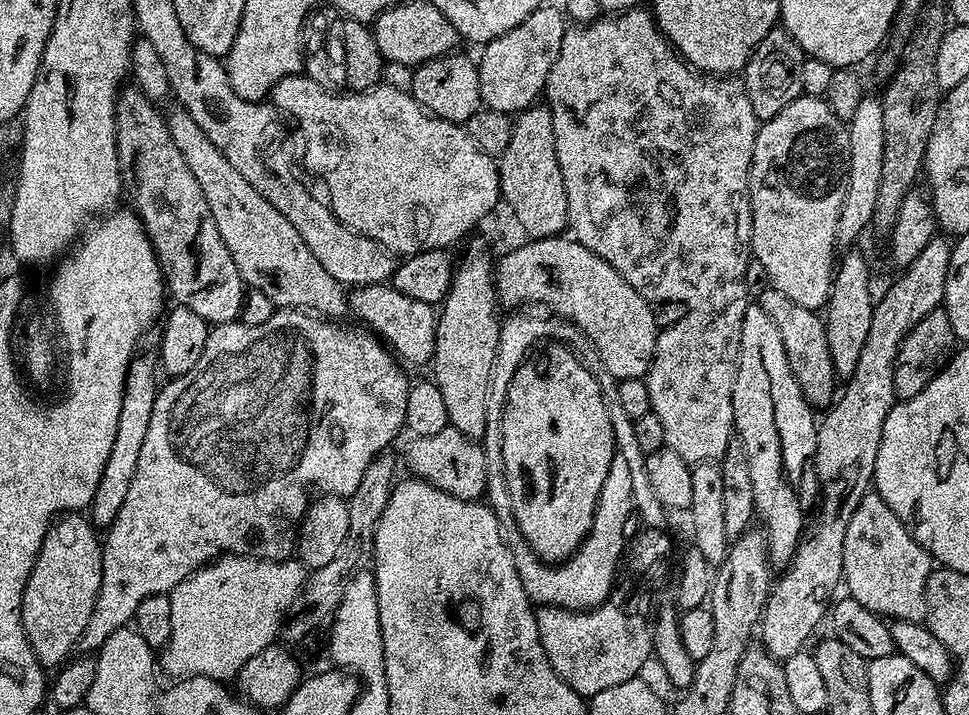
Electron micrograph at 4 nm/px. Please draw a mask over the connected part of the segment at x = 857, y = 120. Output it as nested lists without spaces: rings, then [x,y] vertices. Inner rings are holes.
[[[865,94],[862,98],[862,103],[858,106],[858,111],[854,114],[852,120],[847,121],[848,133],[850,134],[850,166],[848,167],[848,185],[846,186],[846,202],[842,202],[842,214],[838,216],[838,226],[836,227],[836,242],[840,246],[852,246],[856,239],[863,234],[864,231],[869,231],[872,219],[874,218],[874,205],[878,199],[878,185],[882,178],[882,106],[883,99],[879,95]]]

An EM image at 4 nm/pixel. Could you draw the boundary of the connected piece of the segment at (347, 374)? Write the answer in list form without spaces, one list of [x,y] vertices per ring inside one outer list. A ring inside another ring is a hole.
[[[276,310],[272,316],[262,322],[262,326],[250,326],[249,324],[241,324],[233,322],[230,324],[215,325],[209,331],[206,338],[206,346],[202,350],[202,358],[198,358],[194,370],[190,370],[181,376],[171,377],[167,381],[168,385],[161,387],[156,394],[153,412],[150,414],[150,426],[147,427],[146,438],[143,439],[142,450],[139,451],[137,469],[134,470],[133,480],[130,482],[129,489],[126,493],[125,501],[122,502],[121,509],[118,510],[117,517],[114,518],[111,525],[106,529],[106,535],[102,540],[104,553],[102,554],[102,586],[98,590],[98,598],[94,602],[94,610],[90,614],[90,622],[86,626],[86,630],[82,634],[79,647],[84,650],[92,650],[88,648],[103,649],[104,640],[114,634],[114,630],[125,627],[135,617],[138,610],[138,602],[142,602],[142,598],[150,598],[154,594],[171,594],[183,580],[194,575],[199,568],[212,563],[213,560],[219,560],[221,556],[227,554],[230,556],[252,556],[255,560],[286,560],[293,555],[294,545],[298,539],[298,529],[301,520],[304,518],[304,512],[308,509],[310,501],[314,494],[321,496],[343,496],[347,497],[354,494],[354,489],[358,487],[358,482],[362,482],[362,474],[366,470],[366,466],[370,466],[370,462],[374,462],[374,458],[379,456],[381,452],[391,449],[393,446],[392,439],[404,428],[404,419],[406,418],[406,394],[410,387],[410,380],[404,377],[405,369],[398,363],[397,357],[371,331],[365,330],[363,327],[347,328],[344,322],[333,322],[331,319],[323,319],[318,315],[309,314],[303,310]]]

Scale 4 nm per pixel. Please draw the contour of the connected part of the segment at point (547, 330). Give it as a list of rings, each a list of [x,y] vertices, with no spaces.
[[[512,314],[509,320],[505,319],[500,325],[500,341],[498,342],[498,350],[496,351],[496,361],[492,367],[492,385],[488,391],[488,409],[486,410],[486,430],[484,431],[484,438],[482,447],[484,450],[484,457],[486,458],[486,486],[484,487],[484,496],[486,503],[491,508],[494,518],[498,518],[498,526],[502,538],[506,542],[506,546],[513,552],[519,553],[519,548],[525,547],[524,537],[521,536],[516,519],[514,518],[514,506],[510,502],[510,490],[506,486],[506,474],[504,473],[504,463],[502,462],[502,414],[504,413],[504,403],[506,402],[506,394],[510,382],[514,378],[514,374],[518,370],[518,366],[526,359],[526,357],[537,347],[535,346],[539,340],[543,342],[559,342],[565,346],[570,346],[572,353],[578,358],[578,362],[582,362],[582,366],[586,366],[586,370],[590,370],[597,380],[600,376],[609,376],[610,370],[606,370],[606,366],[600,360],[598,350],[592,345],[592,339],[584,332],[579,332],[573,324],[567,323],[559,318],[548,318],[552,320],[539,320],[536,316],[516,316],[520,314]]]

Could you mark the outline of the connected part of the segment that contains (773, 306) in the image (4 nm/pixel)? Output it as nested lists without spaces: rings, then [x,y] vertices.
[[[770,286],[762,290],[758,303],[762,310],[766,310],[766,314],[770,314],[770,322],[774,322],[778,338],[782,338],[782,350],[786,350],[786,362],[790,362],[790,370],[802,394],[813,409],[827,409],[838,395],[838,384],[836,388],[838,377],[834,370],[834,358],[830,358],[830,342],[826,342],[823,315],[817,309],[793,302],[790,298],[786,298],[786,294]]]

